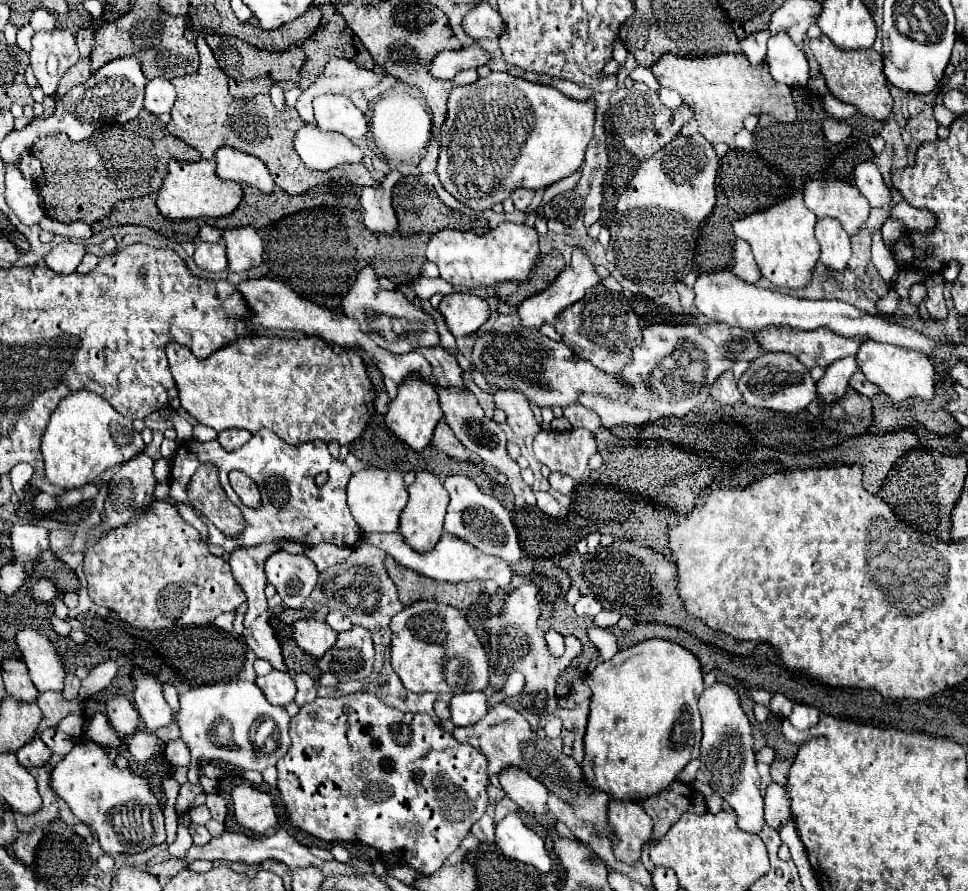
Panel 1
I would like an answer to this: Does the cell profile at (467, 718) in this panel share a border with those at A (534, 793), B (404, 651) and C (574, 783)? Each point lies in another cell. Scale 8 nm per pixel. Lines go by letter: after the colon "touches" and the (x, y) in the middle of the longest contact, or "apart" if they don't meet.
A: apart
B: touches (468, 691)
C: touches (476, 722)

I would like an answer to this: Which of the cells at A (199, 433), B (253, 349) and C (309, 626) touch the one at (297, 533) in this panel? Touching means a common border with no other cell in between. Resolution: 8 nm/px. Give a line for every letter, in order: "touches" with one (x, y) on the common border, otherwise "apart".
A: touches (203, 441)
B: touches (286, 441)
C: apart

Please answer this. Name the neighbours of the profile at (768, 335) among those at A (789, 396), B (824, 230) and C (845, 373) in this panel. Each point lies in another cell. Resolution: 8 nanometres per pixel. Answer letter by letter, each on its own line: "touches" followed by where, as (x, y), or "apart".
A: touches (791, 354)
B: apart
C: touches (839, 359)

